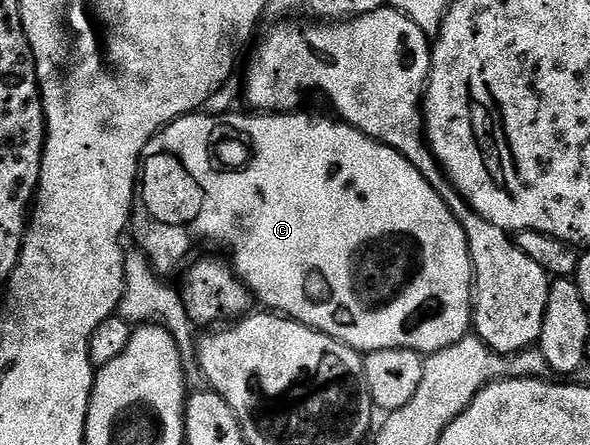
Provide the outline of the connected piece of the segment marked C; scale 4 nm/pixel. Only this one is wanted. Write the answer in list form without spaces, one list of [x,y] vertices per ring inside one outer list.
[[[191,115],[176,119],[162,128],[162,132],[146,145],[144,163],[138,166],[136,182],[136,212],[132,217],[133,228],[138,228],[137,248],[145,253],[155,270],[174,269],[186,253],[194,249],[201,237],[210,237],[214,245],[226,245],[234,253],[232,268],[247,286],[255,302],[263,301],[267,310],[291,321],[298,321],[321,333],[329,333],[332,339],[345,341],[348,347],[363,354],[385,349],[411,349],[423,355],[452,347],[472,329],[472,313],[468,308],[468,287],[474,283],[474,268],[466,251],[466,236],[458,228],[458,222],[450,215],[450,208],[427,186],[424,175],[397,156],[379,141],[372,141],[345,123],[330,125],[326,117],[302,117],[306,115],[250,115],[234,117],[223,115]]]

